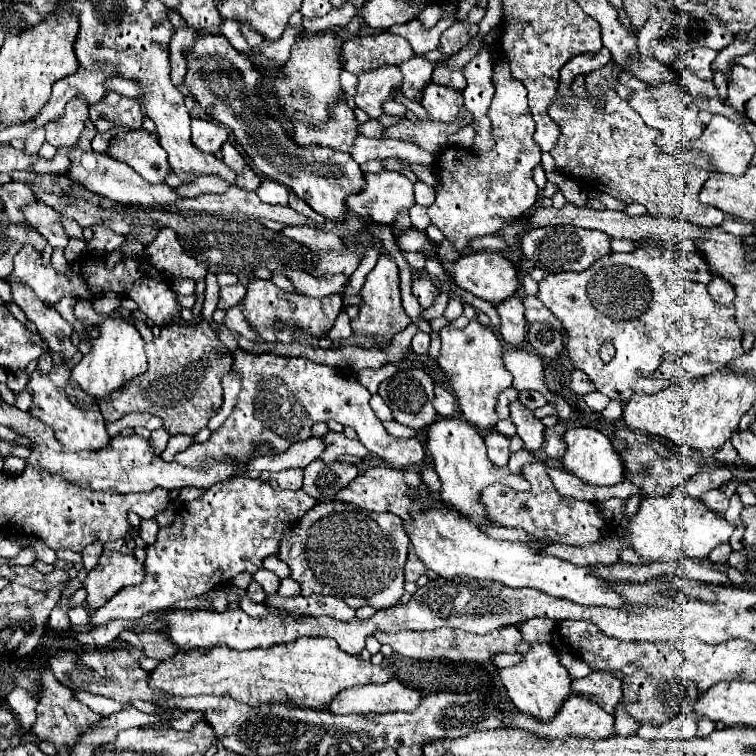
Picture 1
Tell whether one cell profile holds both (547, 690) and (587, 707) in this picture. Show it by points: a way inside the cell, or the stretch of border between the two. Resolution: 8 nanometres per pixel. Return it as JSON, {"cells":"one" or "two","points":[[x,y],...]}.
{"cells":"two","points":[[551,722],[554,716],[560,712],[560,708],[563,708],[564,702],[570,696],[575,695]]}

